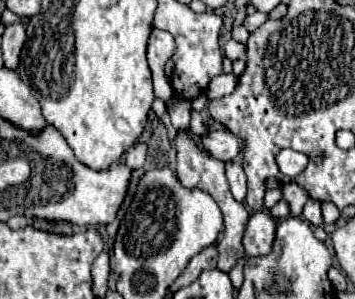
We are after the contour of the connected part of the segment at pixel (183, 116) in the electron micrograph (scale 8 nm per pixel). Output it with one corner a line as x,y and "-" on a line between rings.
180,99
179,102
170,107
170,101
166,103
168,115
174,127
188,127
191,120
191,102

